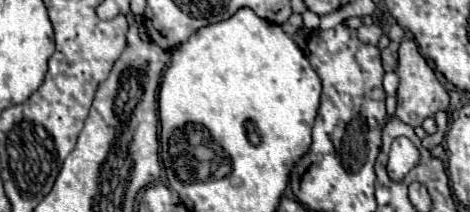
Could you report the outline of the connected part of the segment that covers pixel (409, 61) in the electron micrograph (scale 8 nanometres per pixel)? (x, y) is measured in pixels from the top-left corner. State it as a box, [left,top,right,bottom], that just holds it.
[396,39,450,127]

